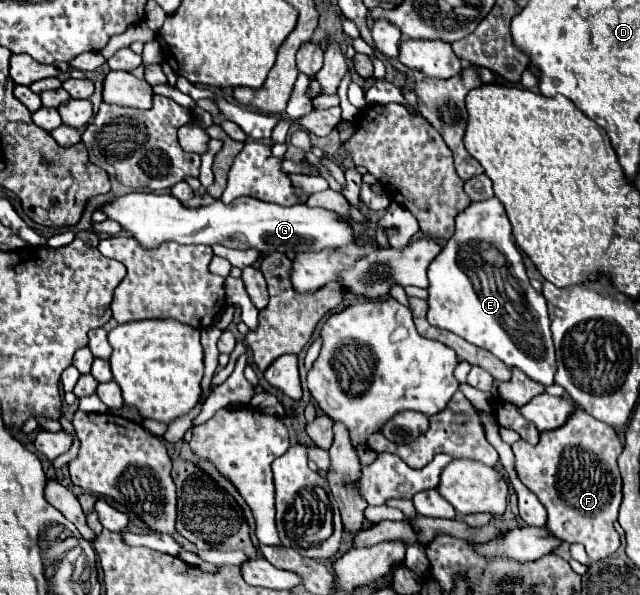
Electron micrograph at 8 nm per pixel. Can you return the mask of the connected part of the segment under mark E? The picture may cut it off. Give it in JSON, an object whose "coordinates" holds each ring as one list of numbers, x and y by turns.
{"coordinates":[[497,197,489,201,473,201,465,211,455,217,455,233,427,269,429,275,429,313,427,319,433,327,447,329,475,347,483,347,499,357,507,367,521,369,527,377,541,385,553,385,557,373,555,347,549,331,547,303,537,293,525,273,523,257,513,241,511,225,503,203]]}

